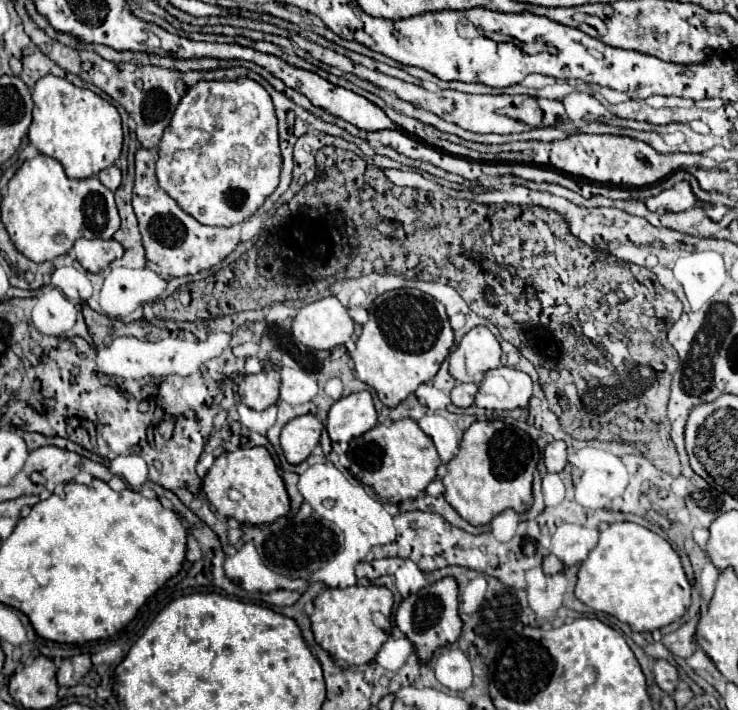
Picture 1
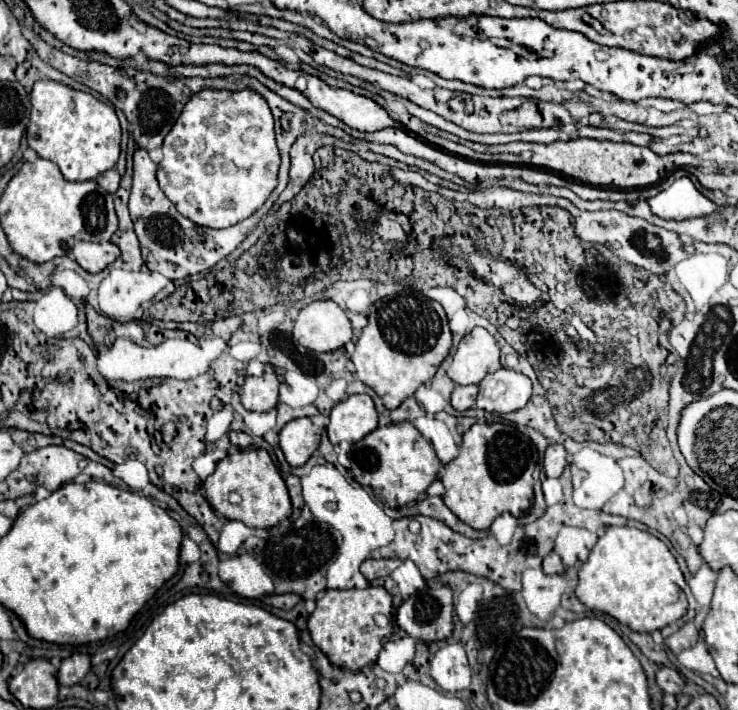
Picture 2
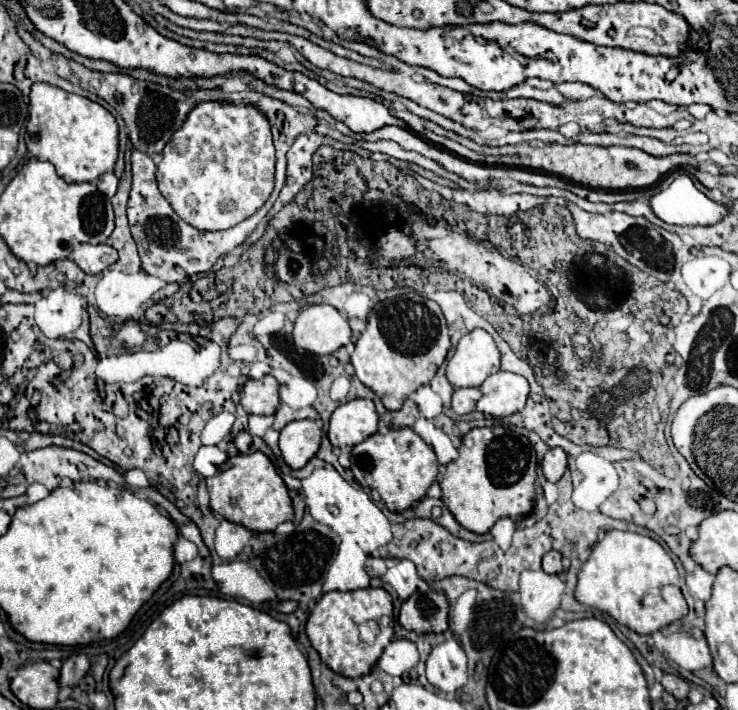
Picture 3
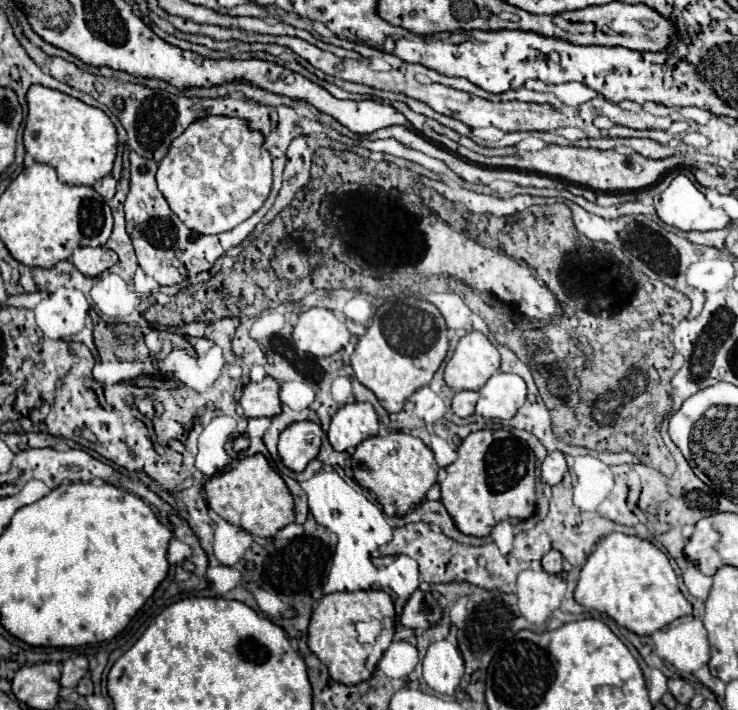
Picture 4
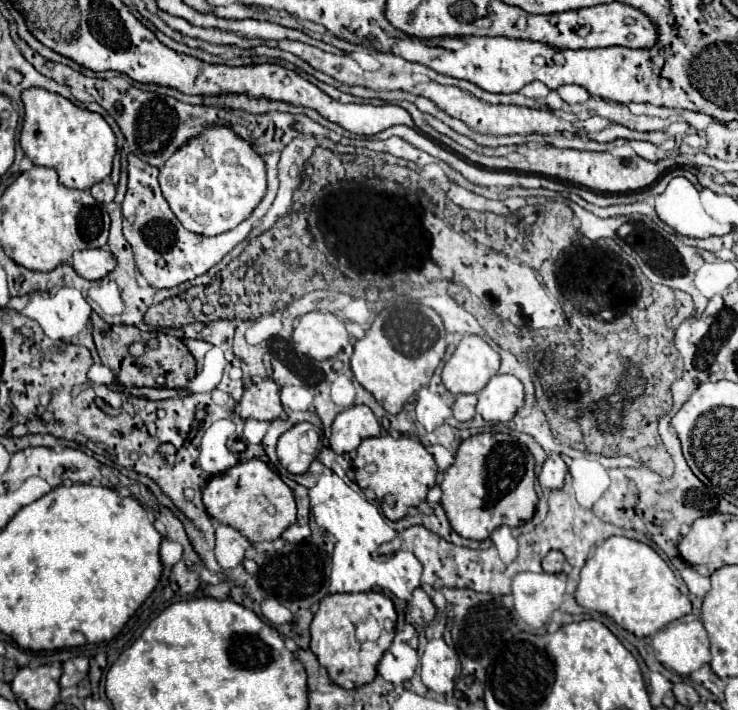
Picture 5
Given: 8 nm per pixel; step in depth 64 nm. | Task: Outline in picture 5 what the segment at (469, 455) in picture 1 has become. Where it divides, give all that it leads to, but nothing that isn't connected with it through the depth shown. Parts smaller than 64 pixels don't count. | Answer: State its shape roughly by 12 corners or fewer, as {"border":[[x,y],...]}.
{"border":[[502,432],[474,434],[444,472],[460,536],[520,526],[538,502],[534,456]]}

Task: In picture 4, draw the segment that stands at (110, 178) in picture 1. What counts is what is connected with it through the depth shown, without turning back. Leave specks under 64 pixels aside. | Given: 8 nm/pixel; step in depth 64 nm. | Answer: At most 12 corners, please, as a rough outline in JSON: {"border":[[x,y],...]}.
{"border":[[104,176],[94,184],[94,190],[110,200],[116,194],[116,180]]}

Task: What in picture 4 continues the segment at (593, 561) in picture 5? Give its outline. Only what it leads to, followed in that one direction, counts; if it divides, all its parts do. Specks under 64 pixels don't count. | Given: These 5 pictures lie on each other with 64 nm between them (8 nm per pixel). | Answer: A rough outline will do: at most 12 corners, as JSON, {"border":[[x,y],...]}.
{"border":[[612,532],[574,600],[650,636],[692,614],[668,556]]}

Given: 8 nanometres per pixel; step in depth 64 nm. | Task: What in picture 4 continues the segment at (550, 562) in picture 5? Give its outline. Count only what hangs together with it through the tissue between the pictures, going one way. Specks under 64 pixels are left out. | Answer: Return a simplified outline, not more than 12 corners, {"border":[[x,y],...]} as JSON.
{"border":[[550,550],[542,558],[548,574],[562,574],[562,554]]}

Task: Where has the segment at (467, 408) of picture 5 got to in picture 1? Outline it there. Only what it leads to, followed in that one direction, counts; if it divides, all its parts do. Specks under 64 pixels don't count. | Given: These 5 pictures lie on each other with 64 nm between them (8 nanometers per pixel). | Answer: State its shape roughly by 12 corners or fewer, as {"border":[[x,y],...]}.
{"border":[[456,384],[452,404],[468,408],[474,404],[476,384]]}

